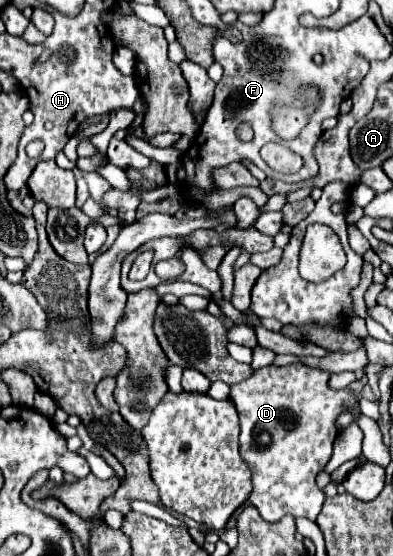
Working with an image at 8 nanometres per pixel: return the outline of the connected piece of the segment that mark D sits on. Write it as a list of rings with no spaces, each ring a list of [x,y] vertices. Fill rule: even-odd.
[[[296,362],[296,364],[280,366],[280,368],[276,368],[276,366],[260,368],[260,370],[256,370],[250,378],[246,378],[246,380],[242,380],[242,382],[238,382],[238,384],[232,386],[230,398],[234,400],[234,404],[236,404],[236,408],[238,408],[240,428],[242,428],[242,432],[240,432],[240,454],[242,454],[242,458],[248,462],[248,466],[250,466],[250,470],[252,470],[252,476],[254,476],[254,490],[252,490],[252,494],[250,494],[250,504],[256,506],[258,512],[260,512],[260,516],[262,516],[264,520],[268,520],[268,522],[278,522],[278,520],[284,518],[286,514],[290,514],[290,516],[294,516],[294,518],[304,516],[304,518],[308,518],[308,520],[316,520],[316,516],[318,516],[320,510],[322,510],[322,504],[324,504],[326,494],[322,492],[322,488],[318,488],[316,476],[326,468],[328,460],[332,458],[332,444],[334,444],[336,434],[338,434],[338,432],[336,432],[336,418],[338,418],[346,408],[351,412],[359,405],[361,393],[368,380],[367,375],[364,374],[363,379],[354,381],[348,387],[344,388],[344,390],[332,390],[332,388],[328,386],[328,378],[330,378],[330,372],[326,372],[326,370],[322,370],[322,368],[310,368],[310,366],[306,366],[306,364],[298,364],[298,362]],[[260,434],[268,434],[268,436],[270,436],[270,442],[268,442],[266,446],[262,446],[262,444],[258,442]]]

